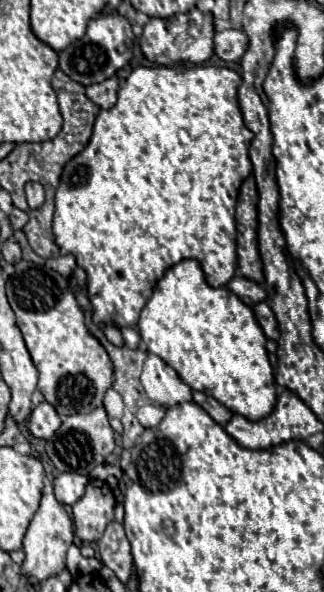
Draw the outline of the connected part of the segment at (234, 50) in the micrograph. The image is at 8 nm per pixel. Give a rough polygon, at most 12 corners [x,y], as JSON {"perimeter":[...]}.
{"perimeter":[[222,30],[214,50],[226,62],[238,62],[248,48],[244,30]]}

